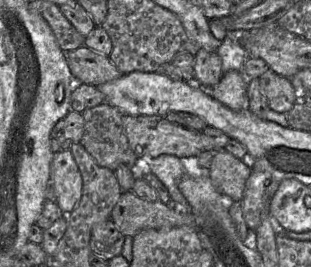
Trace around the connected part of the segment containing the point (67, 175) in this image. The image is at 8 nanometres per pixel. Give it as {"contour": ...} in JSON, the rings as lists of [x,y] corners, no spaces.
{"contour":[[[60,150],[52,161],[51,185],[57,204],[65,215],[71,213],[82,196],[82,176],[70,150]]]}

